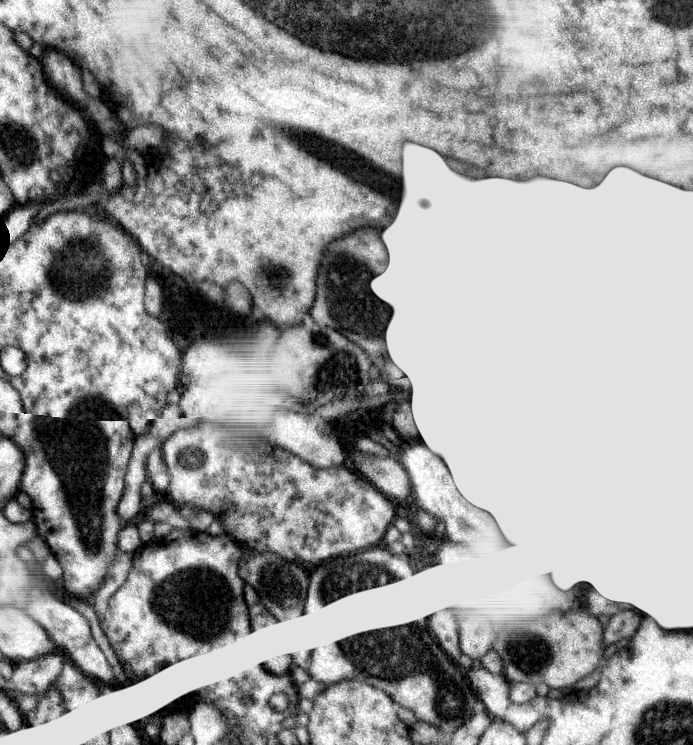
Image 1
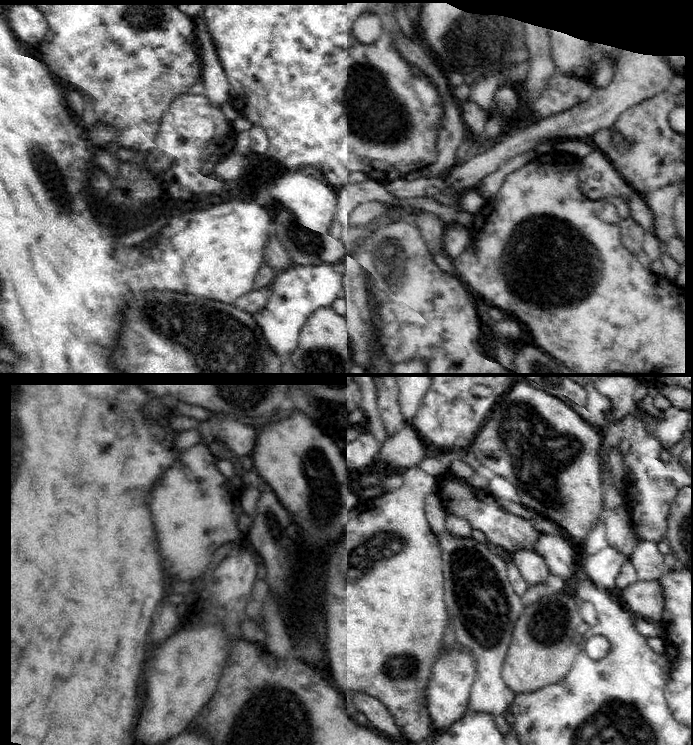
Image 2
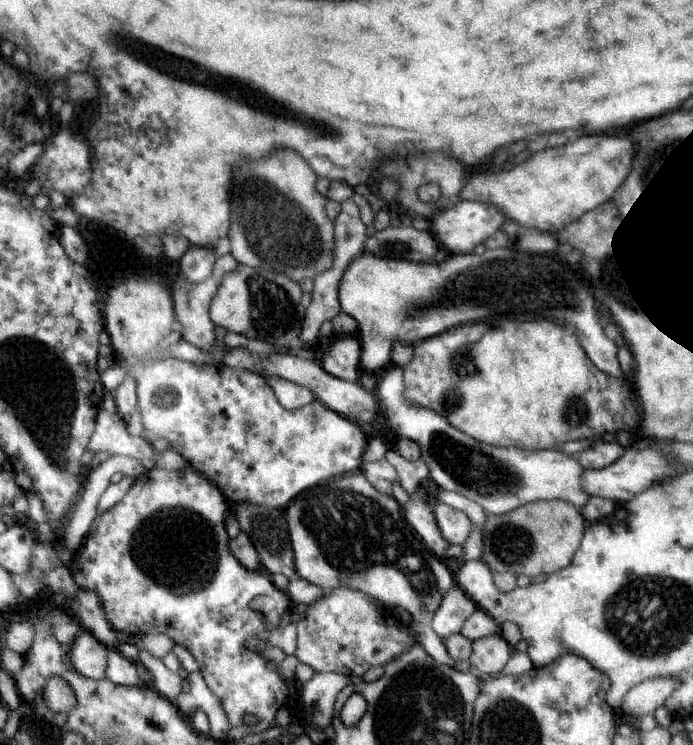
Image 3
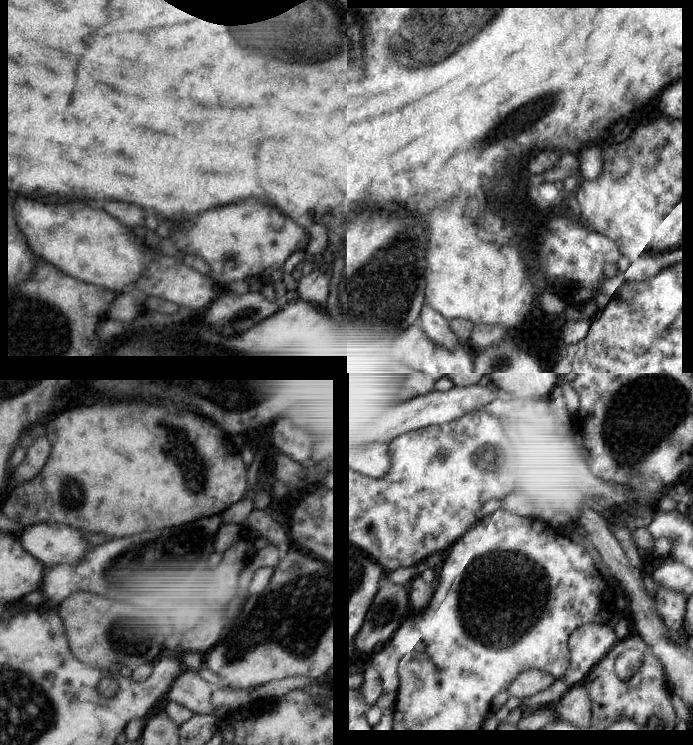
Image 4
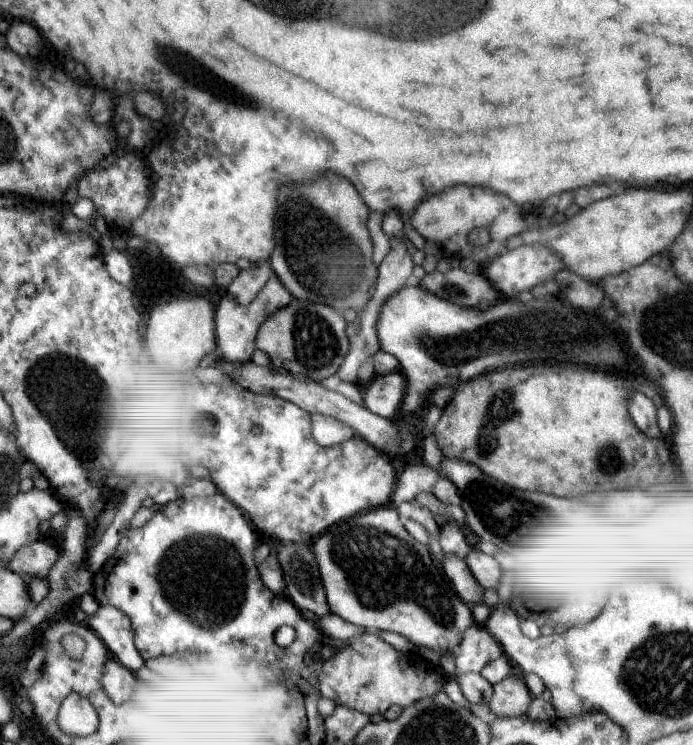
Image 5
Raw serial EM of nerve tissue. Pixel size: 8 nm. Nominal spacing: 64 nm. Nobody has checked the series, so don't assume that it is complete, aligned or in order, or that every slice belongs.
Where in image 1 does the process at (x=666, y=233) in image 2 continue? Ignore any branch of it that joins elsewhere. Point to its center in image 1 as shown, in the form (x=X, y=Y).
(x=81, y=696)

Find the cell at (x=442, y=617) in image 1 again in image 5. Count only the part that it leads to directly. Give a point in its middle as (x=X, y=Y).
(x=456, y=569)

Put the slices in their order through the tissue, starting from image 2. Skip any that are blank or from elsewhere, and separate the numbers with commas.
2, 4, 5, 3, 1

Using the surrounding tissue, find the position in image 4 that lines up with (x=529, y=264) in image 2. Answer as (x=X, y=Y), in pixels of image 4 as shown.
(x=500, y=579)

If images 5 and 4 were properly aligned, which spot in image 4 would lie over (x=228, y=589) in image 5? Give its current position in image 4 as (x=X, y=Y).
(x=476, y=602)

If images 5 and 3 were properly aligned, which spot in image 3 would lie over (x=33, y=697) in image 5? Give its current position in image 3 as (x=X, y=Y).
(x=13, y=681)

